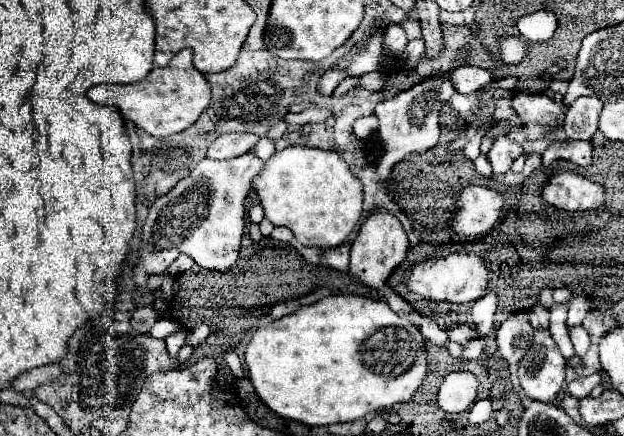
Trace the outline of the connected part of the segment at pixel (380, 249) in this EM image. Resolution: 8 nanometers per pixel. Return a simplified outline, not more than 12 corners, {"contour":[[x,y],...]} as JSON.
{"contour":[[387,211],[363,223],[351,245],[351,275],[375,289],[425,341],[447,345],[447,329],[387,287],[409,243]]}

